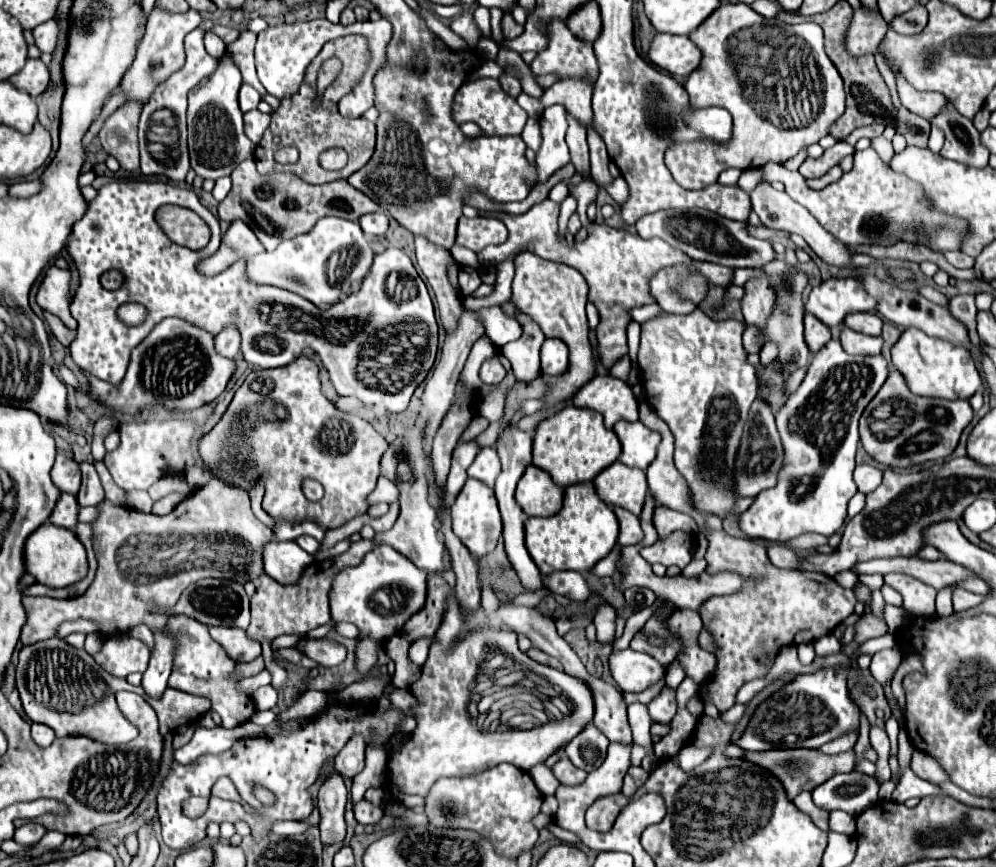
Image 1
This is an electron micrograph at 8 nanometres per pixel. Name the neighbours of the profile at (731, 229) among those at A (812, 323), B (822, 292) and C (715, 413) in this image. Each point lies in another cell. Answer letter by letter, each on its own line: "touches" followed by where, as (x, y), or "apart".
A: apart
B: apart
C: apart

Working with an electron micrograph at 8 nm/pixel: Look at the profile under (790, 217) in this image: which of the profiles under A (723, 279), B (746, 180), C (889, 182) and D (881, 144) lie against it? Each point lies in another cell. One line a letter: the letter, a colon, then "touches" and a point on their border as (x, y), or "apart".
A: apart
B: touches (756, 185)
C: touches (816, 219)
D: apart

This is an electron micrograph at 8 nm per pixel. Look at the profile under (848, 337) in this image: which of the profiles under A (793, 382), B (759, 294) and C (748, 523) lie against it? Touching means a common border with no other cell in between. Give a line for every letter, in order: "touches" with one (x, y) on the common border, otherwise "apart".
A: apart
B: apart
C: touches (847, 352)

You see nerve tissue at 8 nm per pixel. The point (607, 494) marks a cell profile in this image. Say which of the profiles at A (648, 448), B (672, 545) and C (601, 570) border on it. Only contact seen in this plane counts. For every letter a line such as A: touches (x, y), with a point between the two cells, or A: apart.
A: touches (630, 465)
B: apart
C: apart

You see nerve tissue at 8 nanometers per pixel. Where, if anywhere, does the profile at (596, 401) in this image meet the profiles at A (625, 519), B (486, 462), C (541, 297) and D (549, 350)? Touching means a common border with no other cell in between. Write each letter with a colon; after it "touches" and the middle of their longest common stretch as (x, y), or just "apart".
A: apart
B: apart
C: touches (581, 387)
D: apart

